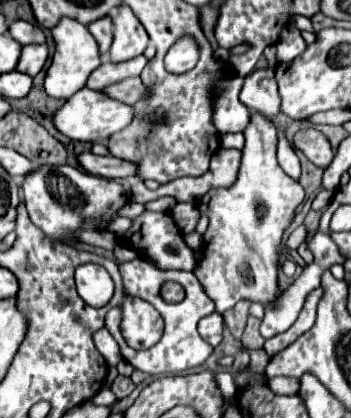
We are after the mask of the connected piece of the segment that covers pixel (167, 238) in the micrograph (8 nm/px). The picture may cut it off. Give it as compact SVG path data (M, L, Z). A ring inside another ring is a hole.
M142 212L132 220L140 228L140 242L128 242L138 256L160 270L193 271L196 260L170 212Z

